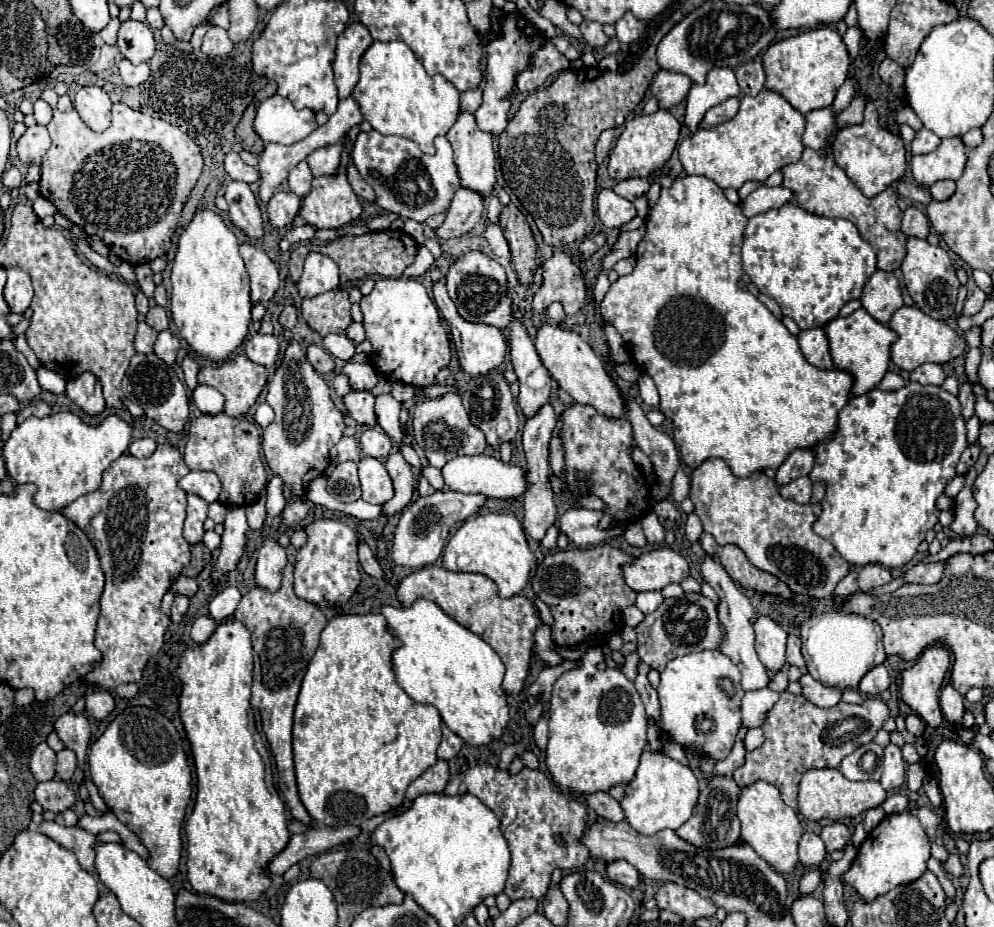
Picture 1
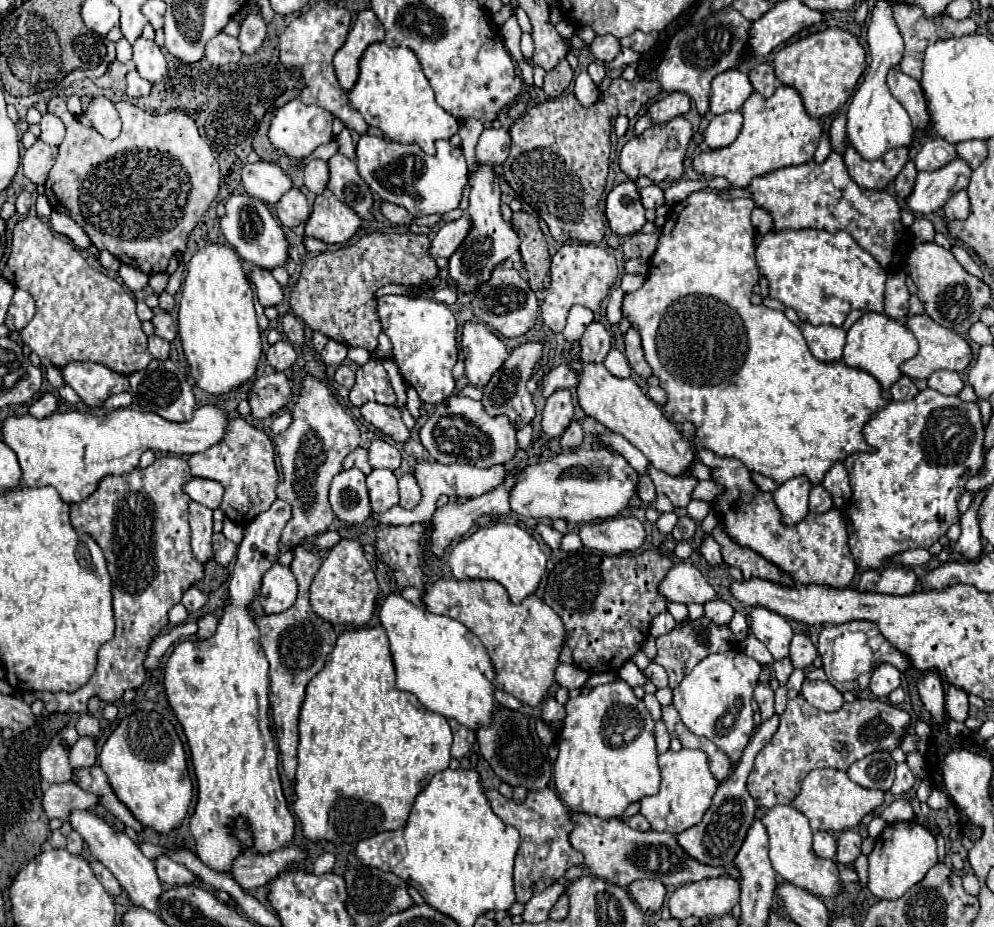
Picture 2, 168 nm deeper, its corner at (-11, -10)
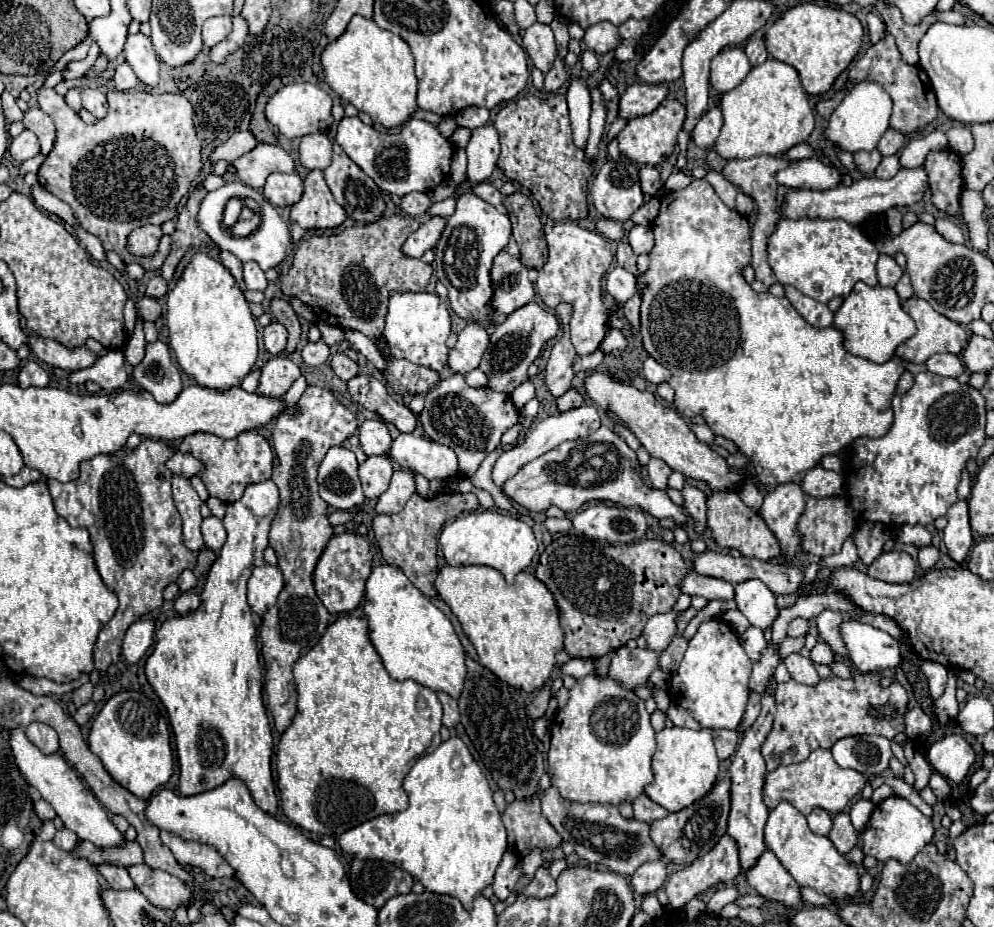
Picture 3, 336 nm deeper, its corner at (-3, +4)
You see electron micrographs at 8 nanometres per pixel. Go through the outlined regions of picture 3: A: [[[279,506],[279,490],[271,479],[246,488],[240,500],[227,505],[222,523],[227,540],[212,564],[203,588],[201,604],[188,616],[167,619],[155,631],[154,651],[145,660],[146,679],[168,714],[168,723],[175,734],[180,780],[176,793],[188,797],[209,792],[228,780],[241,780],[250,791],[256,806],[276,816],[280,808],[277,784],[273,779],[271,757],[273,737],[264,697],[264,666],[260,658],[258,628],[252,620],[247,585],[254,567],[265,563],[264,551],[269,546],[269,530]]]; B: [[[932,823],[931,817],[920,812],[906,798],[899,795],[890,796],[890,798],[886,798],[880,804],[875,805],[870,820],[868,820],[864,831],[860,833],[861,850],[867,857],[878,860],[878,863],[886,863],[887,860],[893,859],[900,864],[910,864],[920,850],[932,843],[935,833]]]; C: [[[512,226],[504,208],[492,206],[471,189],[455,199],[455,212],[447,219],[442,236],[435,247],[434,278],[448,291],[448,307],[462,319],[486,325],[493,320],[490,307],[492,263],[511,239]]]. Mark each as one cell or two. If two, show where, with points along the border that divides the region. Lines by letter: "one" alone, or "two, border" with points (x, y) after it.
A: one
B: one
C: one

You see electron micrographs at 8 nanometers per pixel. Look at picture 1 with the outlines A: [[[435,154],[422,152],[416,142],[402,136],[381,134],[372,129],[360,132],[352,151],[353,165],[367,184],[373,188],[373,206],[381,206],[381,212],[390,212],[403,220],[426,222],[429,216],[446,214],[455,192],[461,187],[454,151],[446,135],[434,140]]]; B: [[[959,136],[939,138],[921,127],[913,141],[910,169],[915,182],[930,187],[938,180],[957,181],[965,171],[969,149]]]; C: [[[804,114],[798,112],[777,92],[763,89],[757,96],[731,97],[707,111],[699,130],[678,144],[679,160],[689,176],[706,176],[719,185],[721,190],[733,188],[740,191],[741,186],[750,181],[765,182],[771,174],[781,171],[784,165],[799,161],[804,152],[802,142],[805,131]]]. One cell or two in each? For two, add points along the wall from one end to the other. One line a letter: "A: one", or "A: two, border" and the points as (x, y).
A: one
B: two, border (942, 139), (932, 151), (913, 155)
C: two, border (740, 97), (738, 110), (731, 119), (709, 127), (700, 128)

